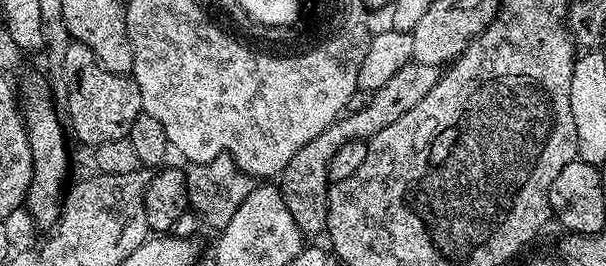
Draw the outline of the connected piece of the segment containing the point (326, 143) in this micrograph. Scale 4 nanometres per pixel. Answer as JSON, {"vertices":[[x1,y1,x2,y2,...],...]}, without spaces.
{"vertices":[[409,63,401,66,385,86,381,86,377,91,371,93,371,101,365,110,356,113,346,113,332,122,328,128,321,130,313,142,305,142,293,158,289,158,289,166,278,177,277,187,285,198,285,206,289,206,289,212,293,214,293,220,302,230,304,237,311,238,324,231,327,226,327,189,329,181,327,179,327,163,337,154,337,150,345,142,350,140,370,141,371,137,385,130,385,126,393,126,401,114,409,114,433,86,437,86,441,75,440,65,437,64,417,64]]}

